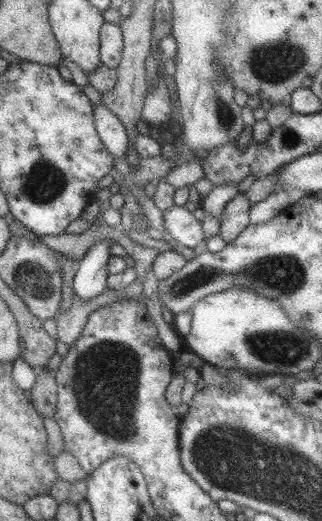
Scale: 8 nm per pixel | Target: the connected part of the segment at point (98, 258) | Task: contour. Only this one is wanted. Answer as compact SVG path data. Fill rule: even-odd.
M112 240L96 241L78 261L72 288L79 299L92 299L105 291L106 278L109 275L107 260L111 255L110 241Z

